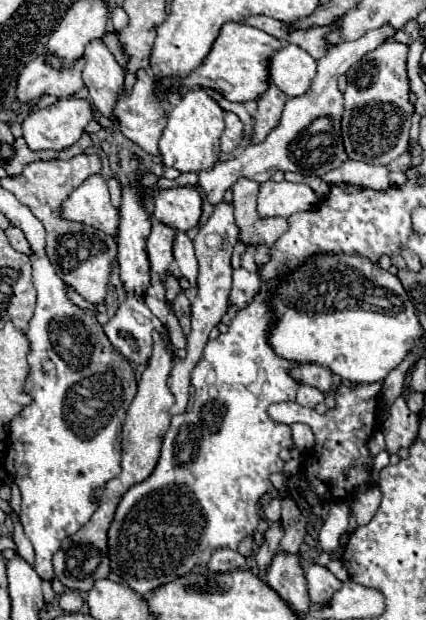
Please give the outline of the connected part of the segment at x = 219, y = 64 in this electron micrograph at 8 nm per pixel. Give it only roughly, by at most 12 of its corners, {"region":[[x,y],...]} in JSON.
{"region":[[227,22],[205,66],[155,84],[161,100],[181,86],[257,100],[281,40]]}

